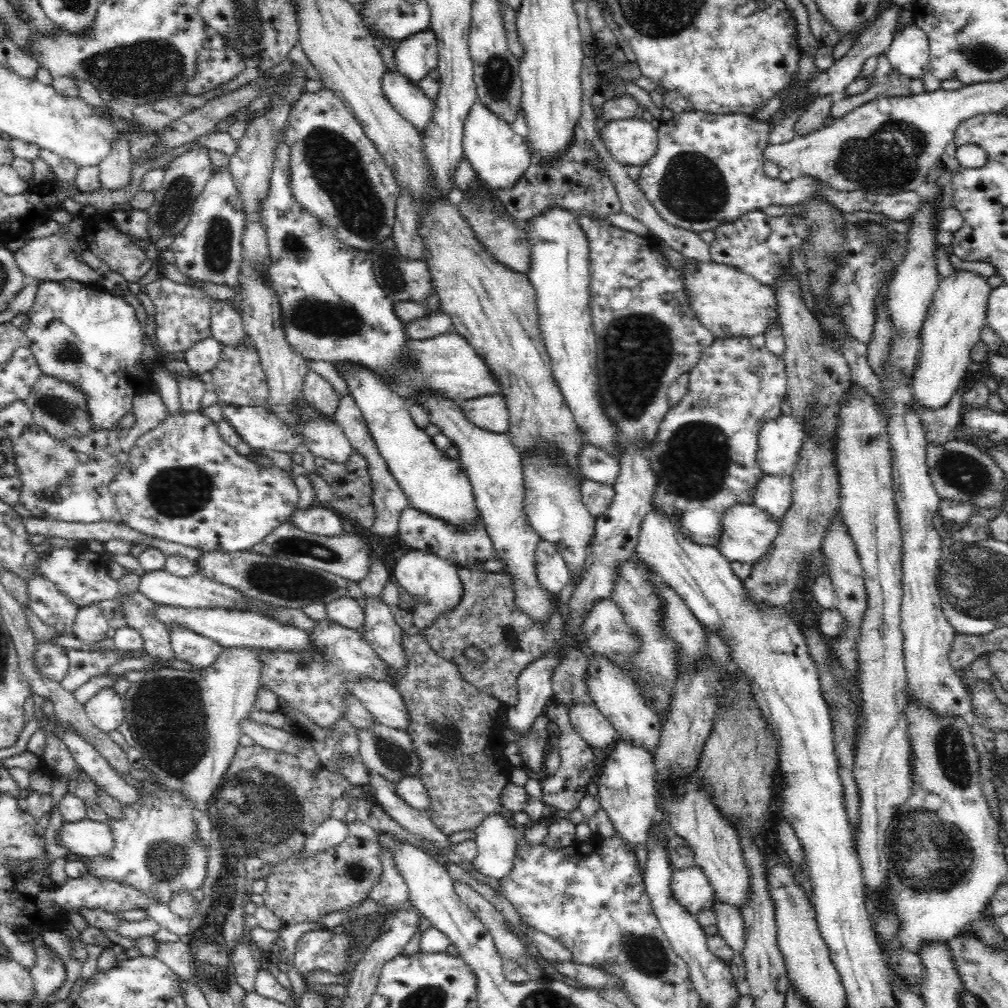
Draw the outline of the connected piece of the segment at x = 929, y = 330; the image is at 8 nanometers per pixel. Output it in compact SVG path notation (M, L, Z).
M964 270L954 272L954 276L946 280L942 278L938 285L923 320L923 363L915 375L915 387L912 388L913 398L926 410L945 408L962 386L971 363L972 350L981 340L991 290L986 278Z

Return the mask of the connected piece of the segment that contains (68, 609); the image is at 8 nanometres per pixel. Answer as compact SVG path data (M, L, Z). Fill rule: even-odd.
M33 573L26 581L31 611L57 634L74 635L72 628L75 624L79 607L72 599L64 596L58 587L39 573Z

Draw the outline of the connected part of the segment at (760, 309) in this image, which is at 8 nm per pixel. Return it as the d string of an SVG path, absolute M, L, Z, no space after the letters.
M686 259L683 265L683 285L688 302L699 321L711 330L714 337L747 337L763 335L772 324L780 324L778 297L772 288L758 282L739 268L702 263Z

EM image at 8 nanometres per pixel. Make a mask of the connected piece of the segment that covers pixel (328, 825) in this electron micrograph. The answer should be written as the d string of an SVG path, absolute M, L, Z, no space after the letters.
M331 817L316 828L314 835L307 840L304 849L298 854L301 858L308 858L308 856L322 852L322 850L337 848L348 835L348 824Z

